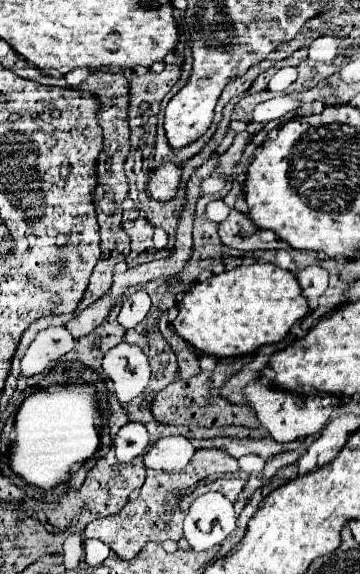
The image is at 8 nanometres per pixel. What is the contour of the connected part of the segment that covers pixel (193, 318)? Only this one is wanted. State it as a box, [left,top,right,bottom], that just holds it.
[173,263,307,357]

